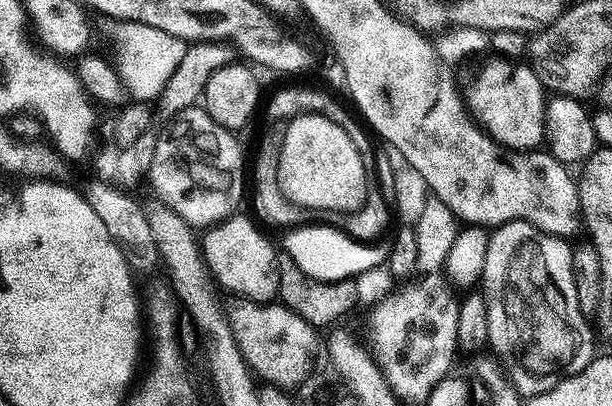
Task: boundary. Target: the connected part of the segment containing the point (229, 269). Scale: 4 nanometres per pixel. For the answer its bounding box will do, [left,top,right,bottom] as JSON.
[200,216,278,303]

